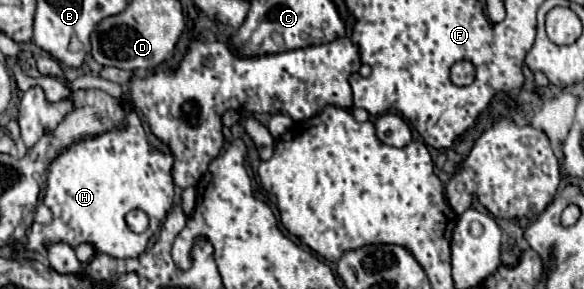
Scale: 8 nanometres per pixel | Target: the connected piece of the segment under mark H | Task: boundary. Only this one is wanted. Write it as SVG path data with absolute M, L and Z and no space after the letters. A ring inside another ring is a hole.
M135 111L127 115L125 129L97 135L95 139L83 139L71 145L51 167L47 169L47 189L43 203L51 209L51 225L35 223L21 249L43 253L47 243L65 241L71 247L79 243L91 243L95 251L115 258L135 258L147 249L147 241L161 227L167 211L173 205L175 185L171 183L171 155L151 151L141 119ZM141 209L149 215L149 229L141 235L129 231L125 225L125 213Z

